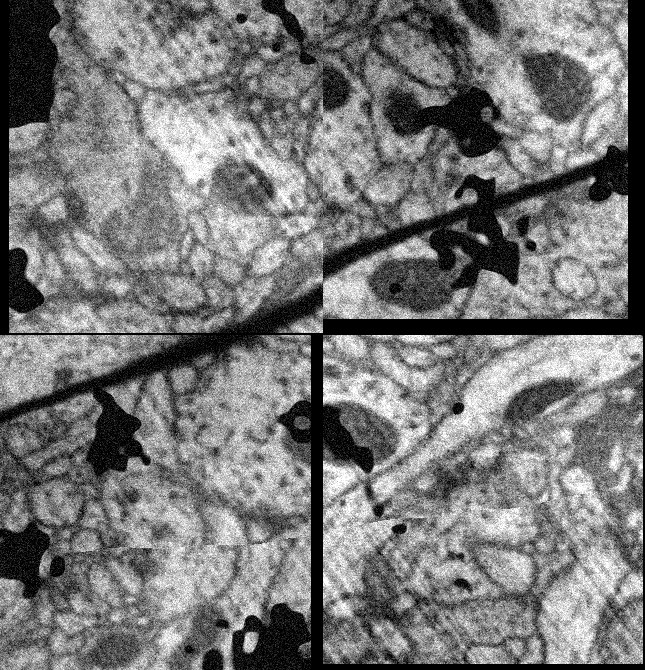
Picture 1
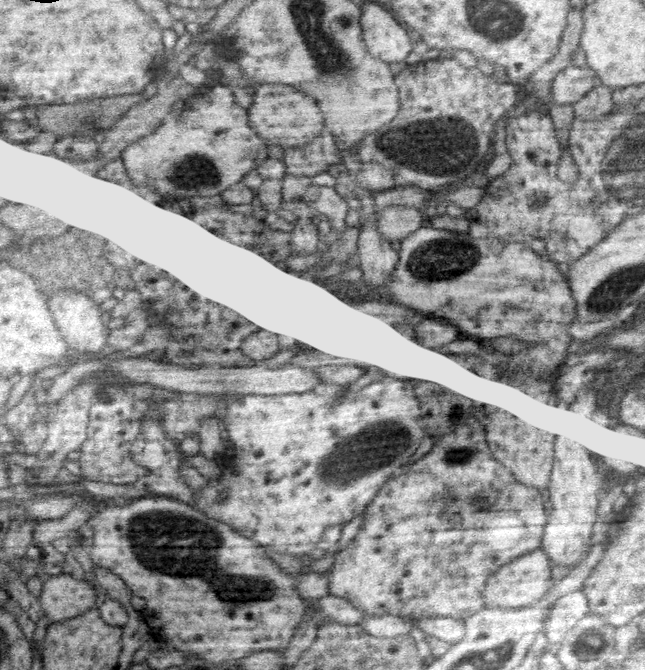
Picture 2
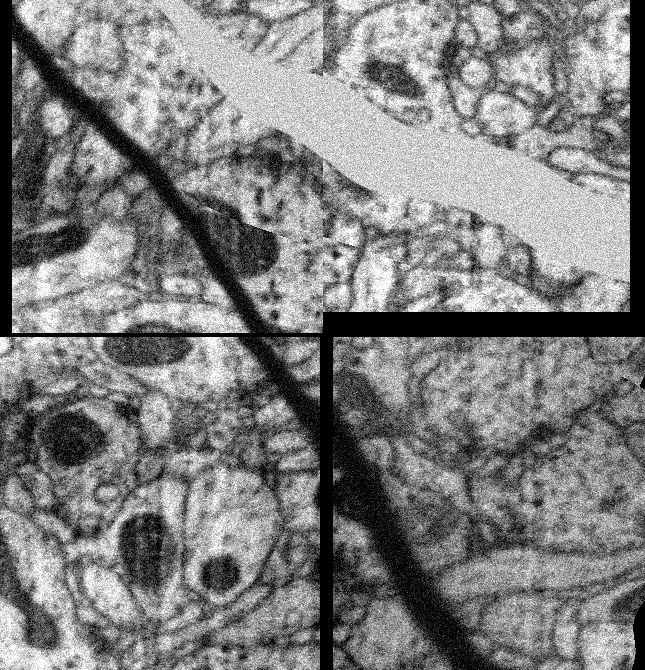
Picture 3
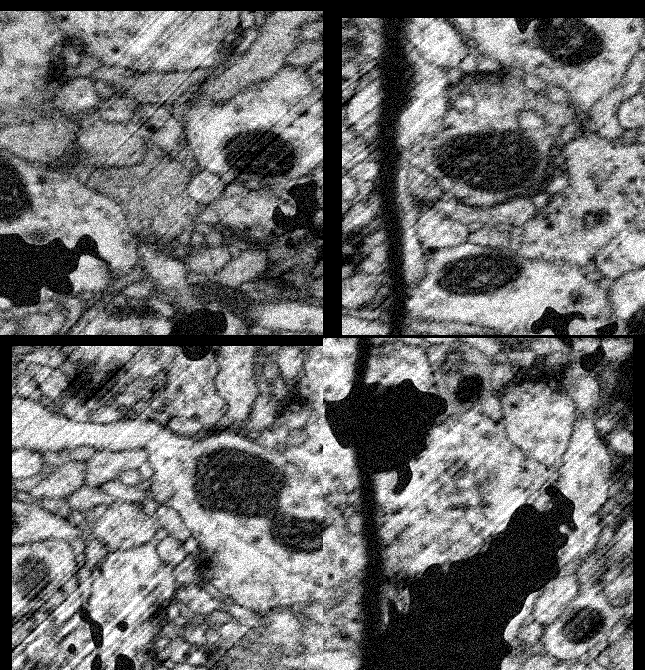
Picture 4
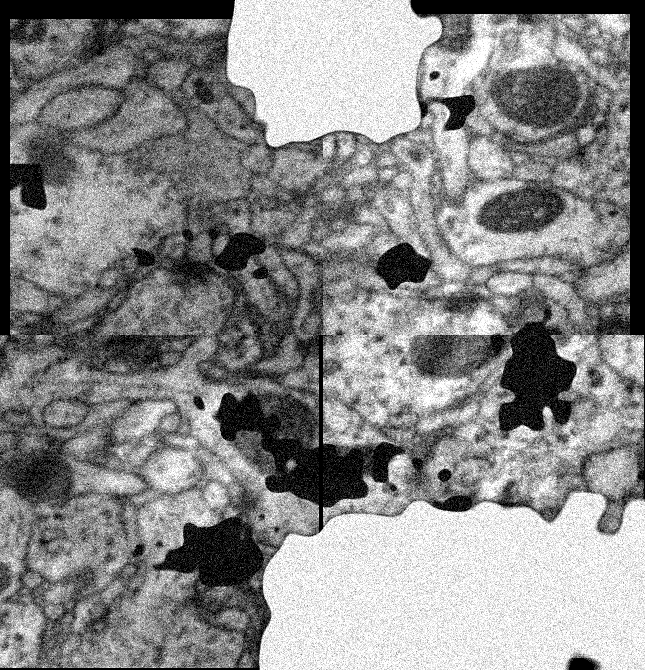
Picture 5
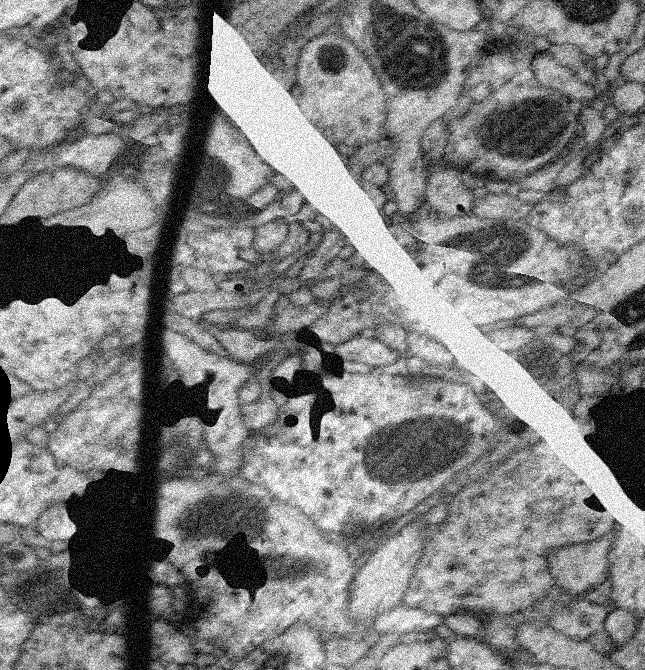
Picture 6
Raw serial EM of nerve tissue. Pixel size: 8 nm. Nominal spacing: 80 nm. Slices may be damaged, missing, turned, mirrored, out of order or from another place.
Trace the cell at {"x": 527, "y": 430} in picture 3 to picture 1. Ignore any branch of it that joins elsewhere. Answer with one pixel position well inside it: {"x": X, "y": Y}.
{"x": 44, "y": 382}

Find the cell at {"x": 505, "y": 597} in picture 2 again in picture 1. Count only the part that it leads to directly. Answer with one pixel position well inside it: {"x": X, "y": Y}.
{"x": 515, "y": 571}

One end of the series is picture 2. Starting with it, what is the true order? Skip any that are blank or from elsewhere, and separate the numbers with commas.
2, 4, 5, 6, 3, 1

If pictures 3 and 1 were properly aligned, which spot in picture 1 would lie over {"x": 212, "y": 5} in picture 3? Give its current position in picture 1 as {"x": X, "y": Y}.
{"x": 414, "y": 606}

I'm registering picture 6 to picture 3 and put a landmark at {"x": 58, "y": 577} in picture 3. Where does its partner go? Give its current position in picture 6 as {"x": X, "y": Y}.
{"x": 500, "y": 2}

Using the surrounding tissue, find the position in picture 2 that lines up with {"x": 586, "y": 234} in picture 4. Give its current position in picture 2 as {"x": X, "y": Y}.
{"x": 533, "y": 218}

